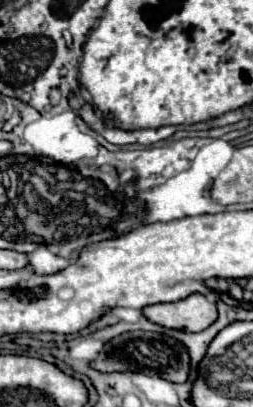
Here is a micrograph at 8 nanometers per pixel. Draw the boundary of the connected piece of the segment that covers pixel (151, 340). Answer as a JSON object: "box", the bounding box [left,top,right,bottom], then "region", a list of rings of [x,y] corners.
{"box":[90,332,190,384],"region":[[[124,332],[120,336],[110,338],[100,354],[90,362],[90,368],[112,374],[112,372],[144,372],[150,376],[160,376],[168,382],[184,384],[190,378],[190,356],[186,358],[186,346],[168,334],[158,332]]]}

